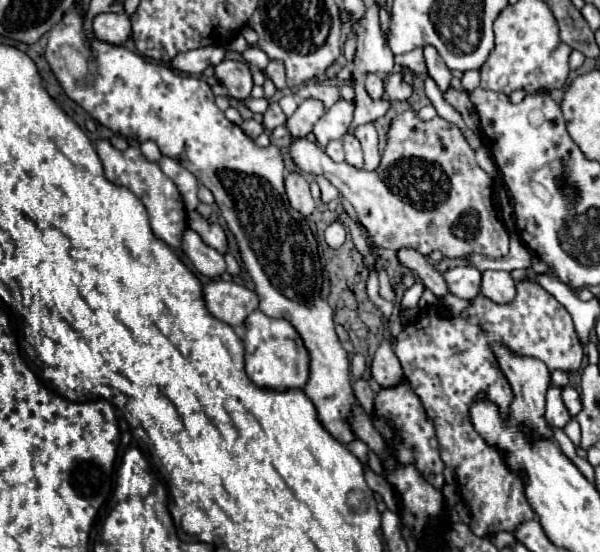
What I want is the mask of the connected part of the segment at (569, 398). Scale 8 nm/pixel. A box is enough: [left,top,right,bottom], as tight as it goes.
[562,386,582,416]

